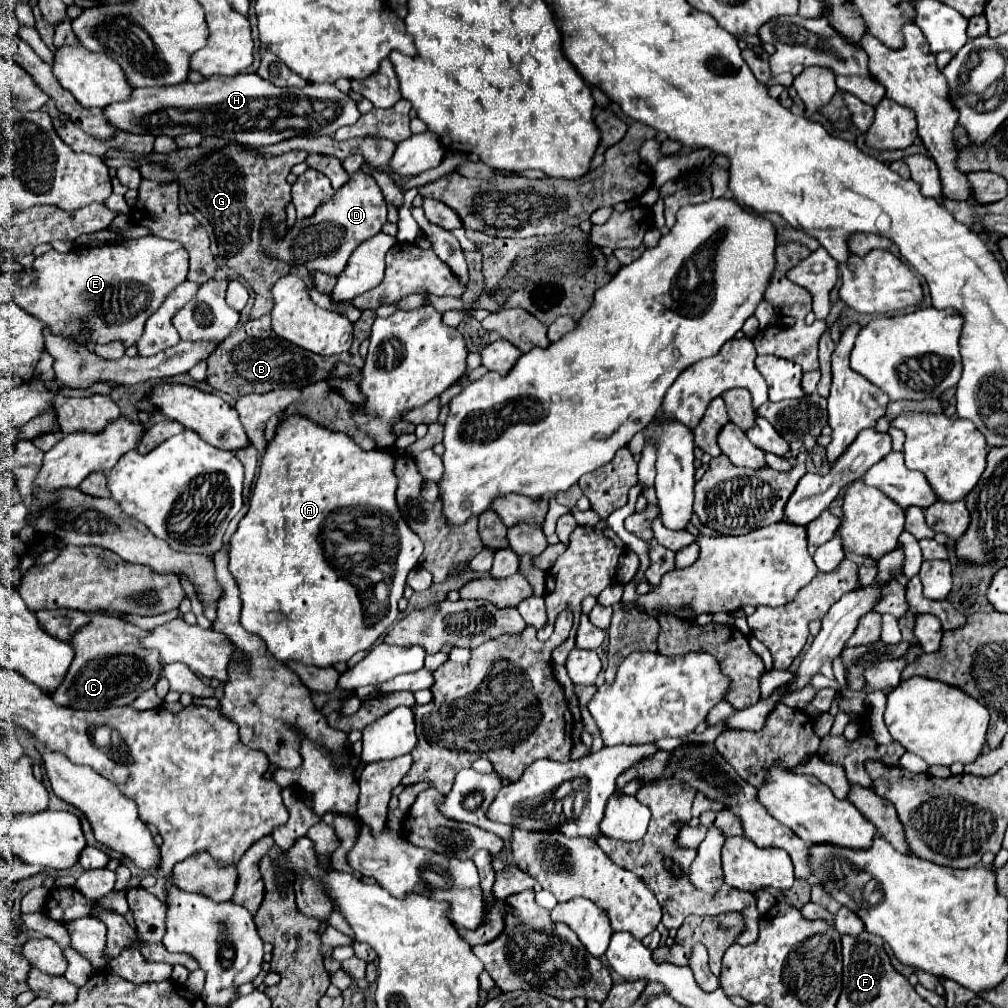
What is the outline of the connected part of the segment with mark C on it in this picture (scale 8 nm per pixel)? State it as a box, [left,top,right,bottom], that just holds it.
[51,615,163,709]

